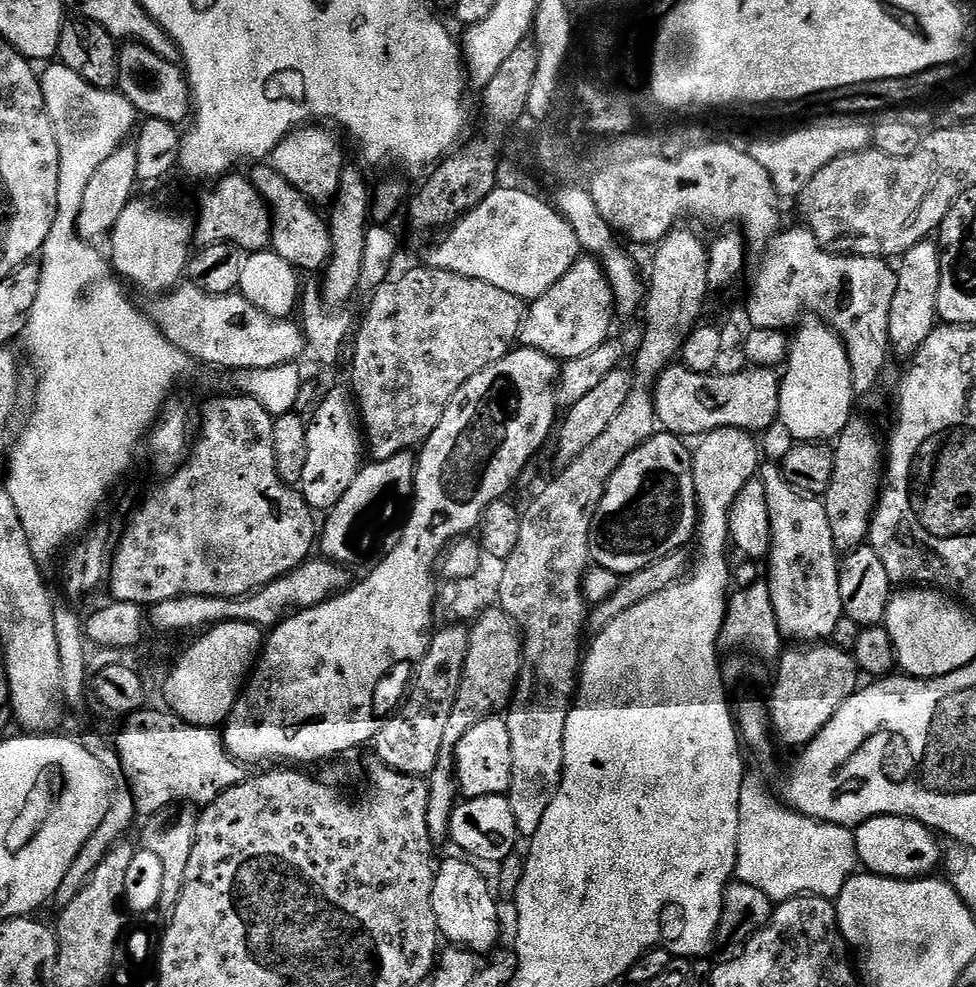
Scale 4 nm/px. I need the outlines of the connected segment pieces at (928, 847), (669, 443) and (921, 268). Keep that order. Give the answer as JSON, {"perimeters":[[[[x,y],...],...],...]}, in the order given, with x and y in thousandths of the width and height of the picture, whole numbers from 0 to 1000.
{"perimeters":[[[[897,827],[894,831],[884,832],[875,846],[880,874],[902,888],[918,888],[914,890],[919,893],[950,889],[950,883],[958,879],[960,882],[965,871],[964,856],[959,856],[955,848],[958,846],[942,831],[928,827]]],[[[683,436],[673,437],[671,442],[667,442],[658,452],[650,455],[637,468],[637,472],[624,484],[617,509],[614,515],[611,516],[611,525],[607,533],[607,567],[614,574],[632,581],[636,585],[647,584],[648,581],[666,573],[672,567],[679,567],[685,561],[696,560],[698,558],[696,555],[700,551],[705,551],[708,547],[710,550],[717,530],[717,512],[713,509],[713,492],[711,490],[711,480],[709,479],[709,458],[701,450],[704,449],[698,443],[691,442]]],[[[948,241],[942,243],[932,253],[928,253],[921,260],[922,267],[918,272],[918,293],[916,294],[916,306],[912,306],[912,318],[910,319],[910,348],[913,356],[926,363],[933,363],[936,358],[953,342],[953,338],[960,335],[961,321],[961,290],[965,286],[965,265],[963,264],[963,248],[958,242]]]]}

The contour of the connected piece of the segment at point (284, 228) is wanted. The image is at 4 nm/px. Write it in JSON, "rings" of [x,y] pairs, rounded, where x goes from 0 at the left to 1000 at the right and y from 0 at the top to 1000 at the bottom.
{"rings":[[[284,176],[277,177],[273,202],[275,213],[279,216],[279,246],[278,254],[283,255],[293,265],[297,265],[308,277],[327,277],[336,271],[340,260],[340,238],[336,232],[333,220],[327,219],[325,208],[315,203],[300,186],[295,186],[293,180]]]}

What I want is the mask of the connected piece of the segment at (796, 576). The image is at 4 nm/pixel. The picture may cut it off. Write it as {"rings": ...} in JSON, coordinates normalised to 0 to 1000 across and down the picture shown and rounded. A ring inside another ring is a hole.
{"rings":[[[784,469],[778,485],[785,492],[789,513],[791,554],[785,564],[785,589],[792,610],[796,634],[801,645],[811,650],[848,650],[866,627],[861,597],[862,564],[850,541],[850,525],[846,525],[843,506],[824,502],[805,488],[800,471]]]}

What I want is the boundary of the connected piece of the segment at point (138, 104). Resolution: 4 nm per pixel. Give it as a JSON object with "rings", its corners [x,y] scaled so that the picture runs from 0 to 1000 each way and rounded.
{"rings":[[[134,43],[128,44],[121,56],[121,92],[139,108],[144,119],[169,122],[181,128],[194,121],[195,110],[198,108],[197,95],[193,88],[193,78],[183,64],[162,59],[162,55],[158,55],[149,45]]]}

